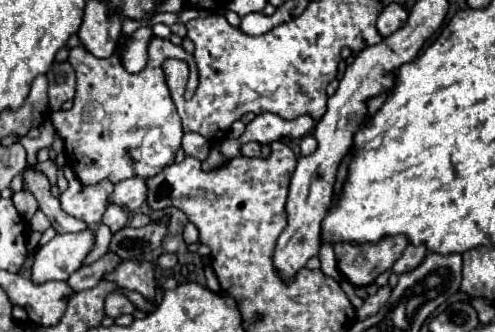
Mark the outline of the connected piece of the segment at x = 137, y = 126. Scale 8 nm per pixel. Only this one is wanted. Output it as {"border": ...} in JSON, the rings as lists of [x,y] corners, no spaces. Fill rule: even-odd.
{"border":[[[121,36],[117,50],[109,58],[95,58],[91,52],[85,50],[83,44],[71,48],[69,62],[77,72],[77,92],[73,98],[73,108],[51,112],[53,128],[65,142],[67,164],[85,184],[97,184],[105,178],[117,184],[135,174],[143,178],[151,178],[153,174],[157,174],[161,168],[149,166],[141,156],[143,138],[151,128],[163,130],[163,142],[173,152],[177,152],[177,148],[181,146],[183,128],[179,122],[177,108],[169,94],[163,62],[169,58],[187,62],[189,80],[185,96],[193,96],[197,88],[197,68],[193,56],[187,54],[181,46],[175,46],[169,40],[153,36],[147,48],[149,52],[147,66],[139,74],[131,74],[123,68],[119,58],[119,52],[127,42],[129,36]]]}

